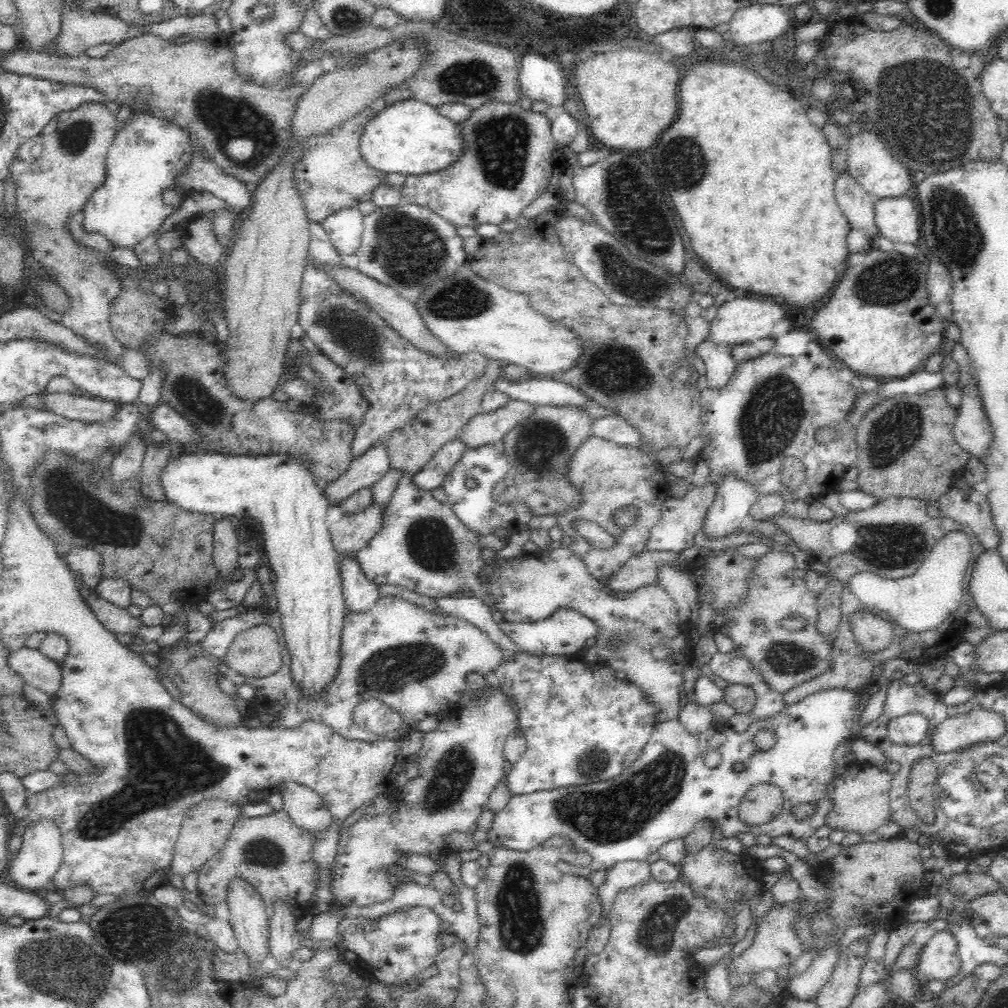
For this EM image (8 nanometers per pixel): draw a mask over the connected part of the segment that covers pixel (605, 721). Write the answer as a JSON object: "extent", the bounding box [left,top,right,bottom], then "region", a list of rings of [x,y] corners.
{"extent":[485,653,656,795],"region":[[[518,653],[517,655],[508,656],[495,671],[485,678],[486,686],[500,689],[507,700],[511,702],[513,710],[516,712],[516,730],[520,731],[526,739],[527,749],[522,758],[512,765],[510,773],[506,776],[506,787],[513,795],[530,794],[536,791],[548,791],[563,786],[580,786],[582,784],[590,784],[591,782],[607,781],[616,775],[621,775],[643,751],[644,746],[648,742],[653,731],[654,718],[656,718],[656,707],[647,702],[647,698],[640,691],[638,685],[630,683],[626,680],[619,682],[614,677],[614,671],[606,664],[589,664],[582,661],[568,660],[565,656],[534,656],[526,655],[526,653]]]}

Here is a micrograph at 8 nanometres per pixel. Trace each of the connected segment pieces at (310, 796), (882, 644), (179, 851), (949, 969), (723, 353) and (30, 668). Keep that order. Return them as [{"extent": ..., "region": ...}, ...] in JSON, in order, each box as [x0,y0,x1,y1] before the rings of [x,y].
[{"extent":[279,781,334,834],"region":[[[286,781],[279,788],[279,793],[283,796],[282,808],[294,825],[314,834],[325,831],[334,821],[331,812],[322,804],[320,795],[312,789]]]},{"extent":[851,608,895,652],"region":[[[868,608],[852,614],[851,627],[857,645],[866,651],[878,652],[886,648],[895,636],[891,622],[870,613]]]},{"extent":[164,800,240,880],"region":[[[220,800],[204,801],[188,809],[176,841],[172,860],[164,873],[165,879],[179,876],[183,880],[190,872],[198,872],[207,860],[216,856],[225,845],[225,840],[228,840],[235,823],[238,822],[237,816],[240,814],[240,809],[234,803]]]},{"extent":[914,931,961,990],"region":[[[937,931],[929,942],[921,948],[918,965],[914,969],[921,990],[931,980],[953,978],[961,968],[961,959],[956,938],[949,932]]]},{"extent":[694,337,738,388],"region":[[[708,337],[694,348],[694,353],[705,364],[705,376],[709,388],[724,386],[730,380],[730,376],[732,376],[732,372],[738,363],[730,355],[731,347],[729,345],[718,345]]]},{"extent":[6,647,61,696],"region":[[[26,647],[9,653],[6,664],[18,672],[26,683],[54,696],[60,688],[61,665],[47,659],[38,649]]]}]

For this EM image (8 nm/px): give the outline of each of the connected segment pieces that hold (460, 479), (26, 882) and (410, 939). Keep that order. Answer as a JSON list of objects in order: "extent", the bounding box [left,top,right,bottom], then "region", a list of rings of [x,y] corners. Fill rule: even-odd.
[{"extent":[442,441,518,536],"region":[[[502,441],[478,446],[464,452],[460,462],[448,472],[442,488],[454,515],[478,536],[494,534],[497,530],[511,529],[516,525],[518,513],[513,504],[499,504],[492,499],[492,488],[509,472],[510,462],[504,453]]]},{"extent":[8,821,63,894],"region":[[[40,821],[29,829],[22,830],[23,843],[20,850],[8,864],[10,878],[17,886],[22,886],[23,891],[42,894],[50,889],[50,884],[55,872],[60,868],[63,860],[63,848],[60,840],[60,829],[52,821]]]},{"extent":[336,906,447,987],"region":[[[424,906],[400,908],[379,917],[377,923],[361,917],[342,918],[336,929],[343,939],[339,948],[341,959],[363,979],[398,987],[435,964],[440,950],[447,943],[439,936],[442,935],[440,925],[440,916]],[[358,928],[364,928],[366,932],[358,934]],[[398,948],[405,948],[404,952]]]}]

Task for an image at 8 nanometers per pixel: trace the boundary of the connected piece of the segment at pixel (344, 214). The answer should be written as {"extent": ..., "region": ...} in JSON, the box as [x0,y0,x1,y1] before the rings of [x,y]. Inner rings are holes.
{"extent":[321,207,363,255],"region":[[[350,207],[332,212],[321,224],[341,255],[354,255],[361,245],[363,219],[358,207]]]}

